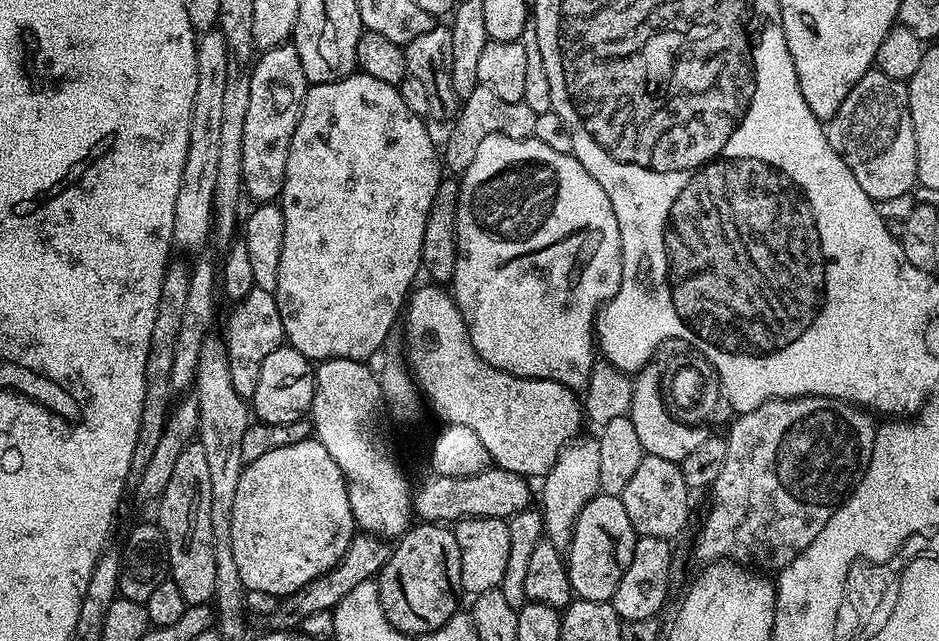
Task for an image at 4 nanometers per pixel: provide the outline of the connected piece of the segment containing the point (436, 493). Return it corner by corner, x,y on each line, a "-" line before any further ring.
489,466
482,474
470,478
450,478
433,475
425,488
417,487
412,498
412,511
421,521
444,524
469,518
498,518
508,520
514,514
530,507
534,500
534,488
527,479
510,470

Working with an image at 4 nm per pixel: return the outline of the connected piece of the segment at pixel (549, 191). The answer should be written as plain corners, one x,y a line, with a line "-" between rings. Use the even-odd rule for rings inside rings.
490,134
490,138
485,138
478,145
474,162
470,162
468,169
459,177
459,182
460,197
456,215
458,262
454,266
450,291
468,328
470,342
474,342
474,350
478,350
480,357
490,362
490,366
506,374
535,380
553,380
573,390
584,390
598,364
598,345
594,335
597,315
600,309
614,298
622,282
622,246
618,234
618,218
614,218
614,206
610,206
606,190
602,190
602,186
594,182
594,178
578,163
575,156
558,154
558,150
550,150
546,142
538,142
534,138
523,140
502,134

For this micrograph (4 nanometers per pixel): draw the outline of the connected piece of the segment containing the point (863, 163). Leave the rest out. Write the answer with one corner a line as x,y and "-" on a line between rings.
878,70
867,72
863,78
846,94
846,102
838,106
838,114
827,121
826,131
830,146
850,166
854,178
858,178
858,186
866,190
872,200
898,198
898,194
912,192
916,183
916,139
914,138
914,122
910,122
910,106
908,105
908,86
905,81
886,78

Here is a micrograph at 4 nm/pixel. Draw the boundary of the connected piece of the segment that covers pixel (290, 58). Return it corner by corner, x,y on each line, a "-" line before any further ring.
290,42
279,44
268,52
260,52
252,65
250,78
250,107
246,110
246,126
242,126
242,174
243,191
256,204
267,204
280,199
282,182
286,178
286,158
290,158
290,142
302,114
304,99
310,85
302,70
298,50

